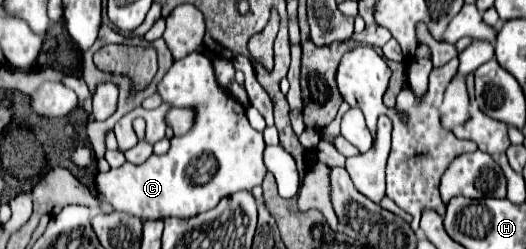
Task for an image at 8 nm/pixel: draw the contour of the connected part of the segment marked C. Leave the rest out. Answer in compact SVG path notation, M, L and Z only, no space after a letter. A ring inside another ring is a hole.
M192 52L182 60L176 60L172 68L166 72L164 80L158 84L158 92L162 94L164 102L170 102L172 106L194 106L198 110L194 128L184 136L173 137L170 142L170 150L164 156L152 156L148 158L140 168L112 168L108 172L100 172L96 176L96 186L102 198L112 204L114 210L126 212L132 216L138 216L142 220L166 220L166 218L192 218L200 212L206 212L214 208L220 198L230 196L240 190L252 190L254 186L260 186L266 176L266 166L262 152L266 148L262 132L254 130L246 118L246 110L232 100L214 78L212 60L202 52Z

